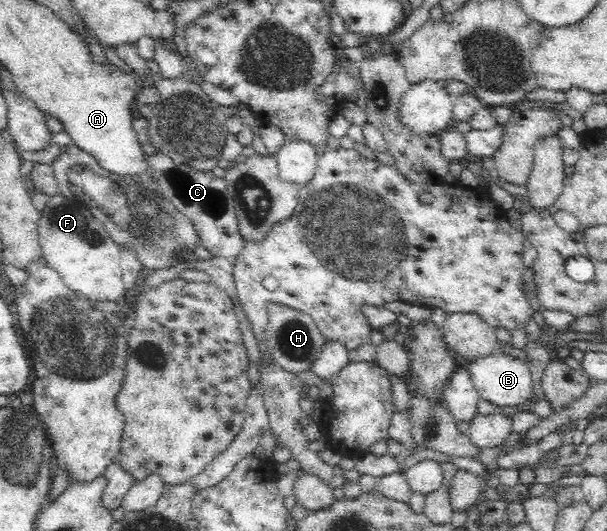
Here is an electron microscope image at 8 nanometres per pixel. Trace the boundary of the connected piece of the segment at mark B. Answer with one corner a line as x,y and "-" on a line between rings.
501,348
481,360
475,360
468,367
470,379
480,397
497,404
499,408
509,406
528,407
533,396
531,371
527,363
505,353

